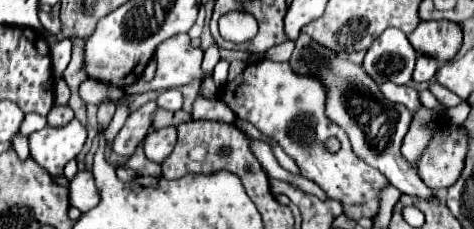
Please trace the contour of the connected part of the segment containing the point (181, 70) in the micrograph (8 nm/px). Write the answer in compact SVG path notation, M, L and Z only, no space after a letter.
M177 35L159 45L159 65L157 75L151 83L137 81L129 85L127 93L145 93L149 89L171 89L195 79L201 79L201 59L203 51L191 45L189 35Z

